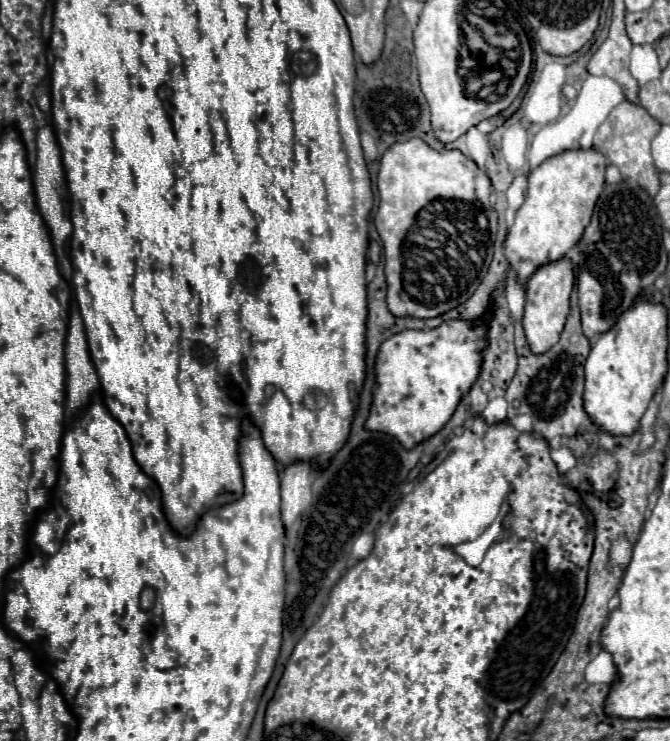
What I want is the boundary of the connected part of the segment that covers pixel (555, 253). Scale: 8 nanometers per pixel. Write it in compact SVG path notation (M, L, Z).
M596 148L566 150L544 160L528 174L528 194L516 212L516 220L504 242L504 254L510 268L526 282L532 272L546 264L560 260L580 238L590 224L596 200L606 184L606 156Z

